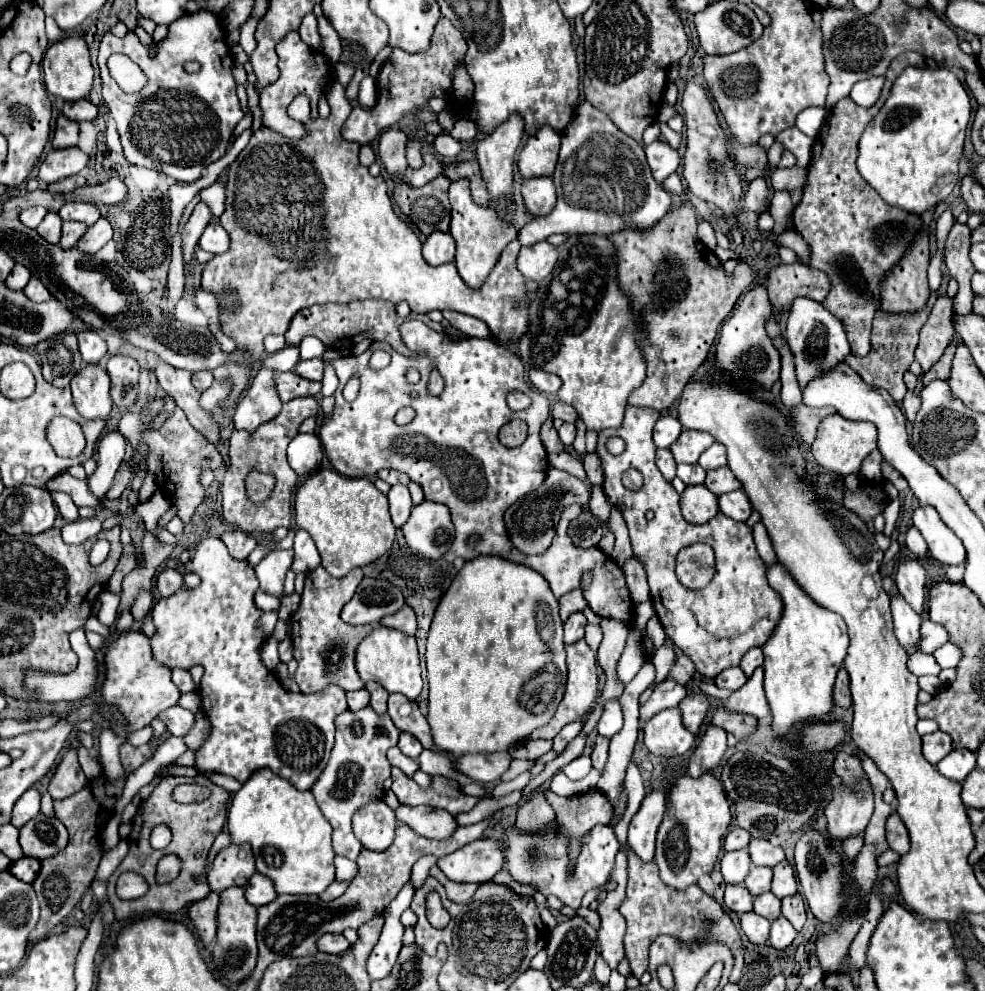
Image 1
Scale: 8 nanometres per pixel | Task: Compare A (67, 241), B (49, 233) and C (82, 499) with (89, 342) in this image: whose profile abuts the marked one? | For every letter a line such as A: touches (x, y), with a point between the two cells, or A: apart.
A: apart
B: apart
C: apart

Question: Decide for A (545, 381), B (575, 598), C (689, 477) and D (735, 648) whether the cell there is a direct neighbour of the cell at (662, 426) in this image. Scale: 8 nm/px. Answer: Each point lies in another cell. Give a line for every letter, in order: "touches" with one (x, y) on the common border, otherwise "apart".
A: apart
B: apart
C: apart
D: touches (652, 433)

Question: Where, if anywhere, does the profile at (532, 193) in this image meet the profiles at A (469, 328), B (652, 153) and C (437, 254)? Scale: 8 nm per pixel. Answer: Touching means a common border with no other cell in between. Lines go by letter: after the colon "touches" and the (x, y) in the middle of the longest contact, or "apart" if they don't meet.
A: apart
B: apart
C: apart

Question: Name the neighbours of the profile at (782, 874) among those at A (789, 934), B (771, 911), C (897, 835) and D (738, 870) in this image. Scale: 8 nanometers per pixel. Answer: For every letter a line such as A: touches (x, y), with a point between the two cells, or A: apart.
A: apart
B: touches (774, 895)
C: apart
D: apart

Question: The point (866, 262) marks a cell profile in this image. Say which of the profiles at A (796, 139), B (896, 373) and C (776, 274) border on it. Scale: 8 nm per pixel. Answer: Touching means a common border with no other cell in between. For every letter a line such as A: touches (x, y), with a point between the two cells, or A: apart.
A: touches (811, 155)
B: touches (873, 318)
C: touches (827, 275)

